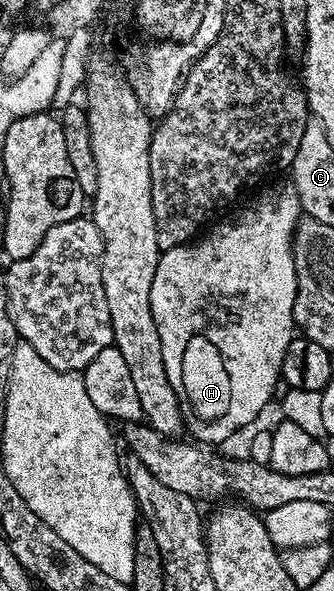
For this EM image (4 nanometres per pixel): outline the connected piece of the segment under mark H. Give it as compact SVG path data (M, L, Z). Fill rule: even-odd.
M293 188L270 189L262 193L247 209L239 211L235 217L227 219L223 225L218 225L210 234L191 239L185 245L177 245L165 250L158 258L156 275L152 275L152 319L156 323L156 332L160 334L160 347L164 355L164 371L168 371L168 383L172 383L172 391L176 391L176 399L180 403L182 424L185 432L191 433L195 442L206 447L218 447L221 441L229 439L233 433L241 431L245 425L250 425L262 413L262 408L270 401L274 388L280 385L282 376L282 360L284 351L288 351L288 343L296 335L294 323L294 304L296 303L296 263L294 262L294 228L298 226L303 216L302 203Z

